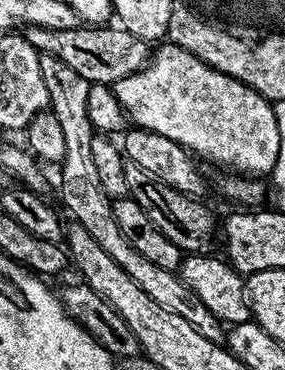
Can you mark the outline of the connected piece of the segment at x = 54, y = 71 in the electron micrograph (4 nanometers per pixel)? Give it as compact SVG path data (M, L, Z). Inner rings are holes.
M40 53L40 61L42 83L49 92L50 112L58 115L58 123L66 138L66 155L59 166L60 197L64 200L69 215L72 216L71 220L77 225L86 227L86 231L90 231L90 239L94 239L94 243L98 243L98 247L102 247L102 251L106 251L106 255L110 255L110 259L114 259L114 263L118 263L122 271L126 271L126 275L130 275L130 279L134 279L134 283L138 283L138 287L142 287L142 291L146 291L146 295L154 299L154 303L162 303L166 311L182 315L182 319L186 319L186 323L190 323L202 335L206 335L206 339L217 343L223 342L226 337L225 326L207 309L202 299L183 278L173 270L158 267L158 263L150 263L150 259L143 257L120 234L118 219L112 210L113 198L108 197L106 191L102 191L102 183L98 180L98 170L90 148L94 130L92 116L88 114L88 99L93 82L82 79L82 75L78 75L74 67L58 59L58 55Z

